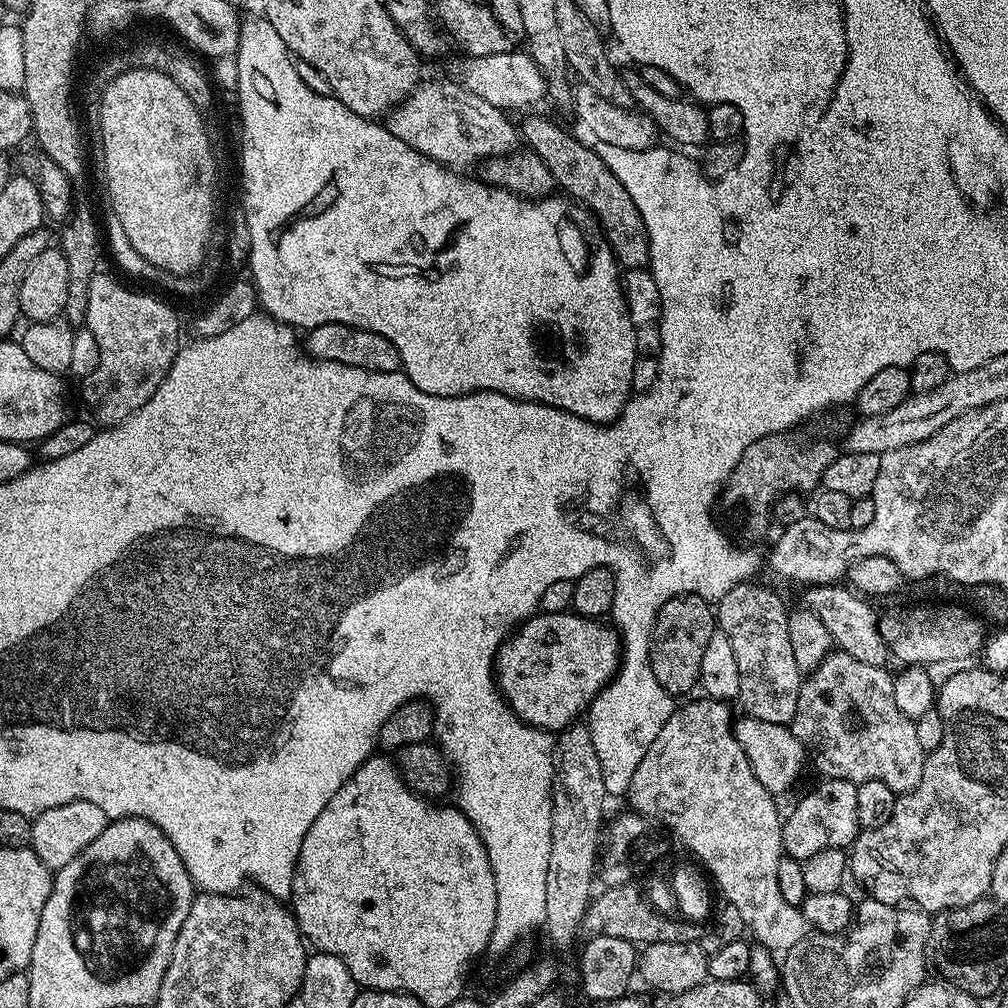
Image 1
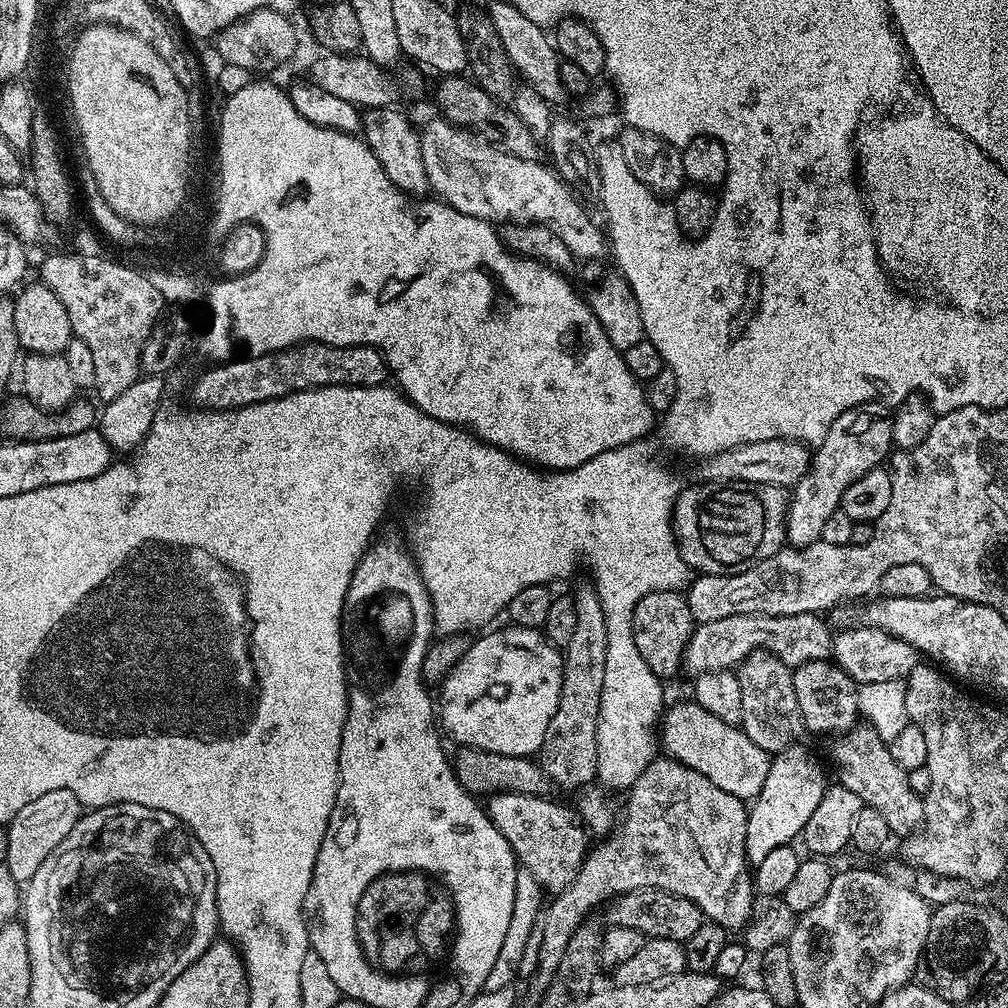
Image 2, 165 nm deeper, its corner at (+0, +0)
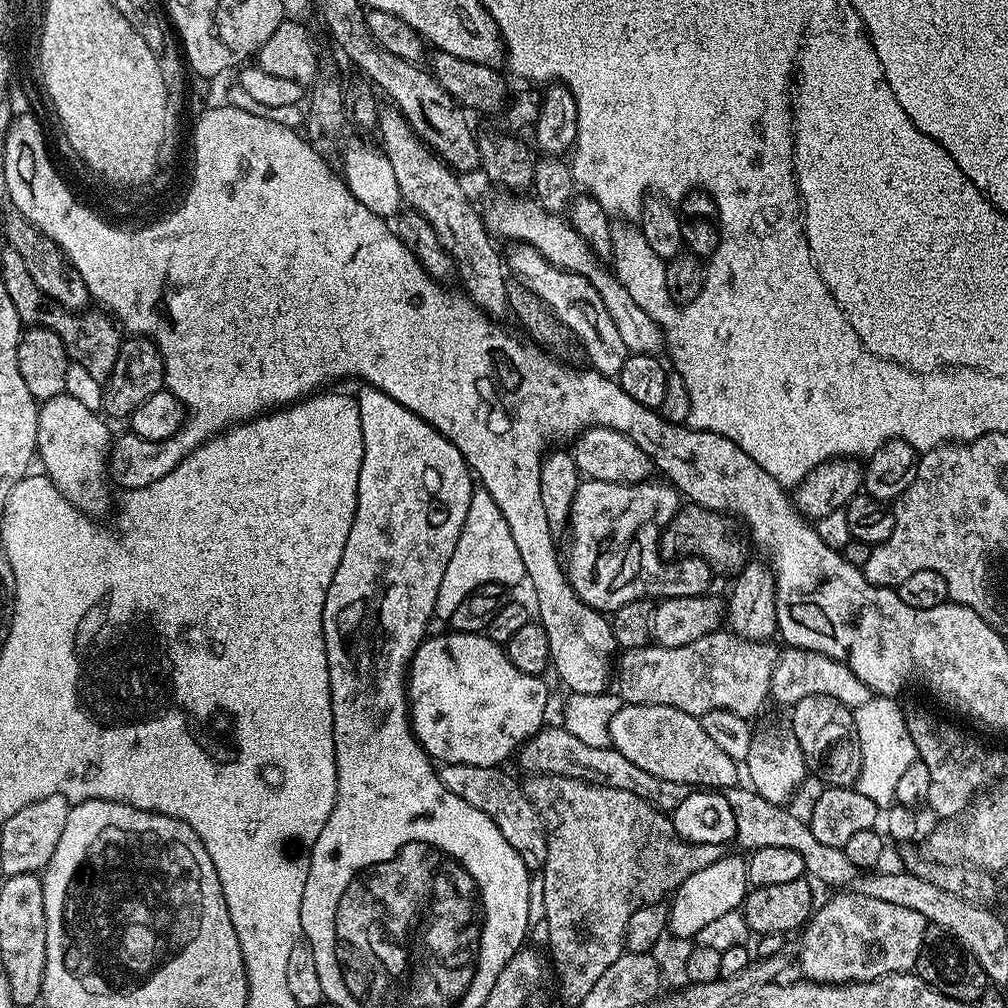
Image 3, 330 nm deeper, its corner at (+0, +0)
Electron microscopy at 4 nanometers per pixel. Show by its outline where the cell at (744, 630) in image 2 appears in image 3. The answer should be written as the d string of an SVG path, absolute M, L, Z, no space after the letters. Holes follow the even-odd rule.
M717 630L686 646L629 648L619 653L620 660L618 656L614 668L614 688L624 704L674 706L697 718L705 716L710 710L725 708L739 716L752 718L763 706L764 699L767 701L770 696L770 678L778 655L778 648L772 644L774 643L744 640L741 636L733 636L731 631Z

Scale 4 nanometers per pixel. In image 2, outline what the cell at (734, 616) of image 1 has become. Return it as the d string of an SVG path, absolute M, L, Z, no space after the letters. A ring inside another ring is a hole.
M759 651L751 652L747 658L738 665L738 675L740 678L740 685L742 686L742 718L740 724L743 727L745 734L750 738L750 742L754 742L754 746L762 746L762 750L769 754L775 754L786 750L788 747L797 743L801 739L800 735L805 735L806 729L804 727L804 719L798 710L798 697L794 695L794 682L792 681L792 668L787 664L783 664L777 656L773 656L771 652Z

